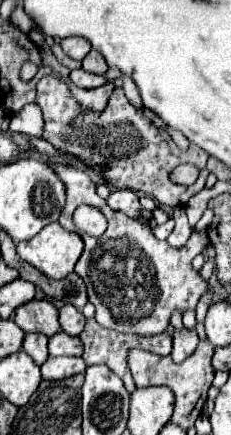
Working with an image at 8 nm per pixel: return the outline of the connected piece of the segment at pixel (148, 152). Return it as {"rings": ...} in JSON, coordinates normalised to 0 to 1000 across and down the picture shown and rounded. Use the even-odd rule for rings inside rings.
{"rings":[[[199,172],[165,191],[156,237],[190,260],[190,315],[242,338],[286,352],[346,361],[372,375],[485,375],[494,379],[494,416],[468,416],[502,434],[571,434],[597,444],[658,448],[684,467],[727,476],[788,476],[814,467],[831,448],[883,434],[892,421],[892,366],[900,352],[874,347],[857,333],[823,333],[814,347],[779,347],[745,315],[719,301],[719,283],[632,246],[580,246],[528,205],[494,205],[468,246],[450,260],[364,260],[346,255],[338,237],[312,228],[286,186]],[[338,269],[338,297],[312,297],[303,283]],[[831,375],[866,389],[857,416],[823,430],[745,421],[736,398],[771,379]]]}

